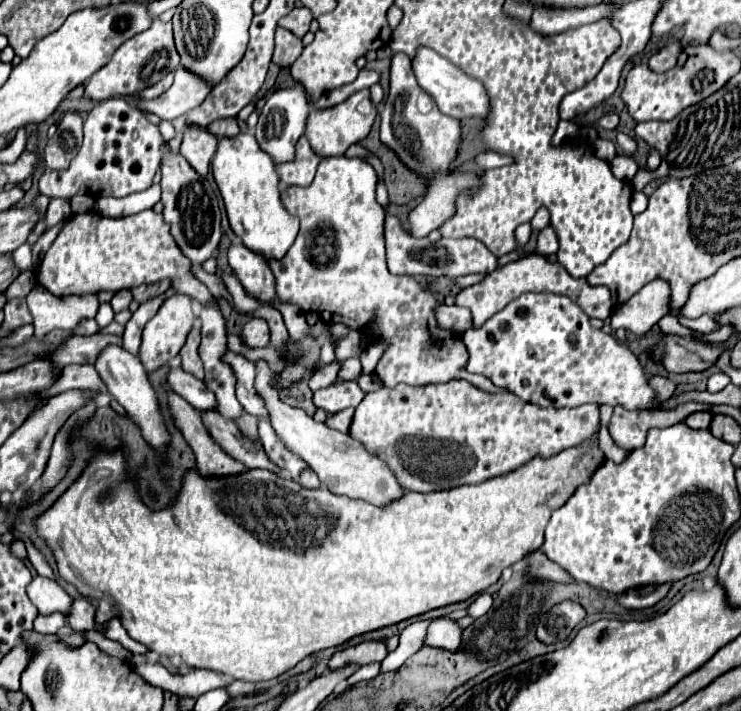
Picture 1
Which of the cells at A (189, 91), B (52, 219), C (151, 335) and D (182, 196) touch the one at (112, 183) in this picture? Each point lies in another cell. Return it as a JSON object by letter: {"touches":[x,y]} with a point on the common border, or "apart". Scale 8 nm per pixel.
{"A":{"touches":[137,108]},"B":{"touches":[60,198]},"C":"apart","D":{"touches":[161,156]}}

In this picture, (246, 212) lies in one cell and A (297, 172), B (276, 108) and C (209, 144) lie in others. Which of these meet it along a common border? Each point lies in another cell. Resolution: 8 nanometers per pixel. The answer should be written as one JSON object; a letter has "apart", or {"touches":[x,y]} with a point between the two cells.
{"A":{"touches":[277,172]},"B":{"touches":[262,149]},"C":{"touches":[214,154]}}

